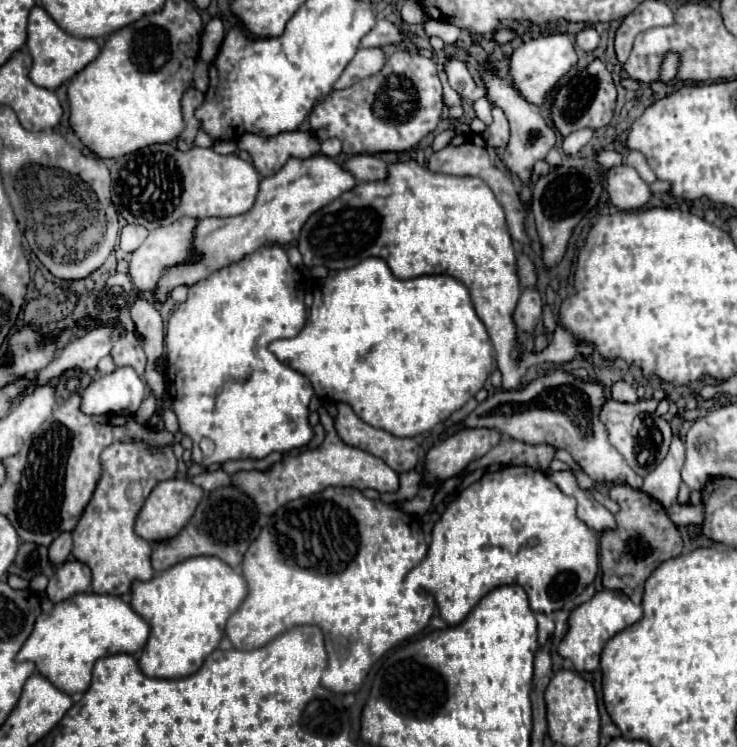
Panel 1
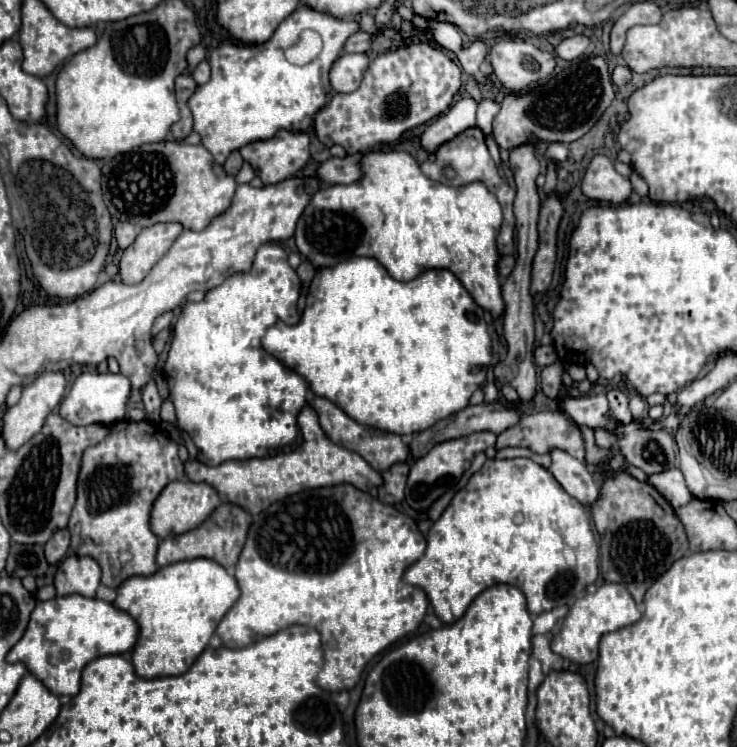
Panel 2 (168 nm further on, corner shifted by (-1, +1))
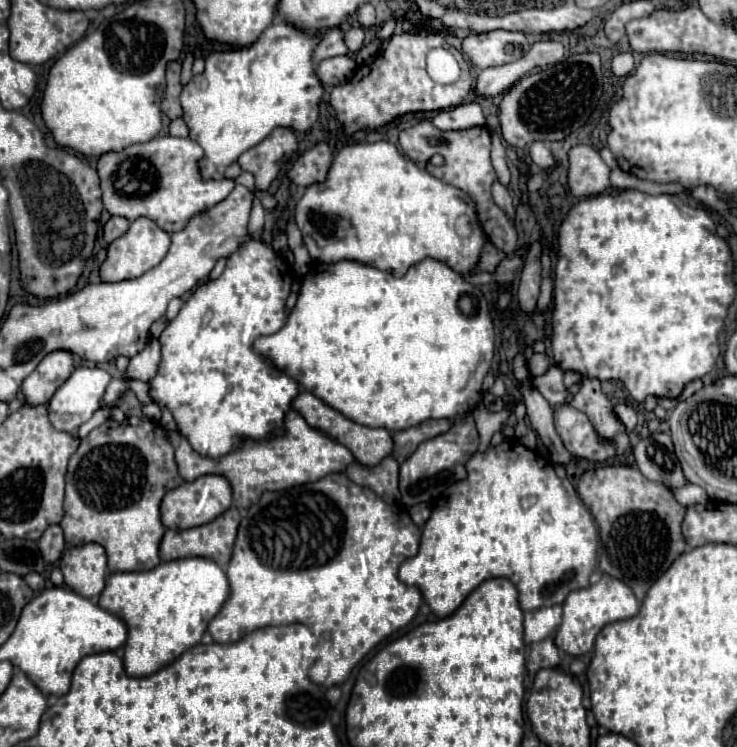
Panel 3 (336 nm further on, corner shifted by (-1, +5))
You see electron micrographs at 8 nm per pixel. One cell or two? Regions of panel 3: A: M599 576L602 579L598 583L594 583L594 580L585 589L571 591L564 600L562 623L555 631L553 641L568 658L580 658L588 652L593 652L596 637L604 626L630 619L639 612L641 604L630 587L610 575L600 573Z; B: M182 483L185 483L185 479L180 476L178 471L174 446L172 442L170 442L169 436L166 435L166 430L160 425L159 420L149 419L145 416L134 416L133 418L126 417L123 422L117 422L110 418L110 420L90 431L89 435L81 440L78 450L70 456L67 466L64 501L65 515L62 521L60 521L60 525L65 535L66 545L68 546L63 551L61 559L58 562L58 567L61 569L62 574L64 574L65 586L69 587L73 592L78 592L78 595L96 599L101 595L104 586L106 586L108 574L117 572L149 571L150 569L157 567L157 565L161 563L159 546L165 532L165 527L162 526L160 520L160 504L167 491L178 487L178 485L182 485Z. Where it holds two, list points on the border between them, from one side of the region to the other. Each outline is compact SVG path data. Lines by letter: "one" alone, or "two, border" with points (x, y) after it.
A: one
B: two, border (68, 546), (85, 544), (87, 542), (99, 544), (105, 551), (108, 573)

